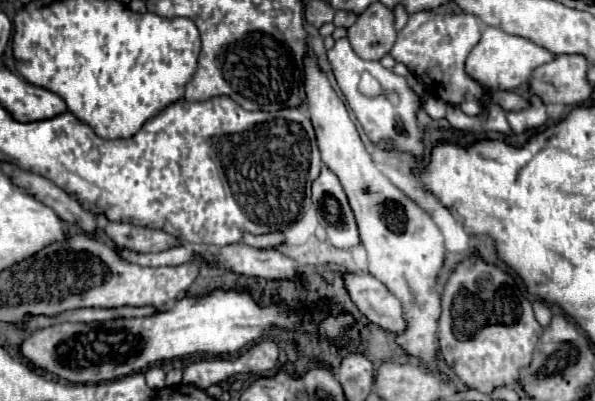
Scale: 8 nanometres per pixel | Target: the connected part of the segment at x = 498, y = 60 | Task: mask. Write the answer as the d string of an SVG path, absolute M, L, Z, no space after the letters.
M489 26L481 34L481 40L477 42L475 50L471 50L471 54L467 56L465 70L467 70L467 74L471 74L471 78L475 78L475 82L483 82L483 86L487 86L487 92L515 90L529 82L529 76L537 66L541 66L553 58L555 56L549 50L533 44L531 40L513 36L513 34L503 32L501 28Z

